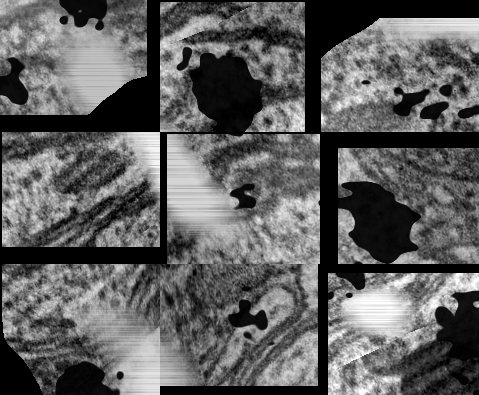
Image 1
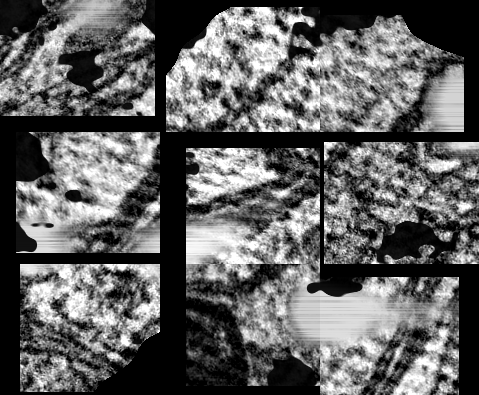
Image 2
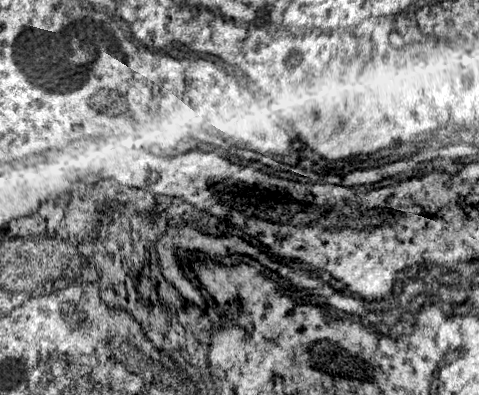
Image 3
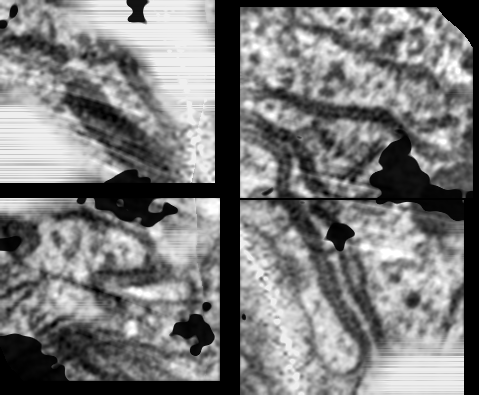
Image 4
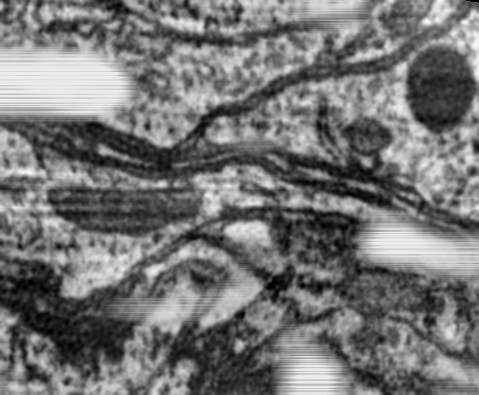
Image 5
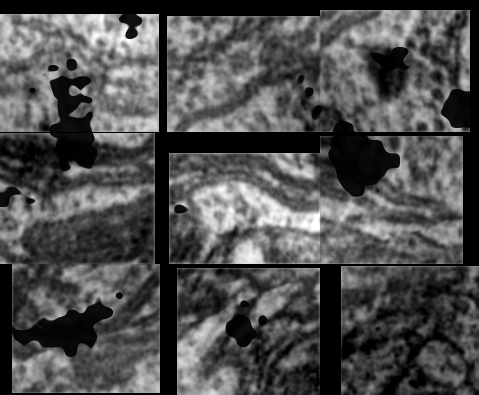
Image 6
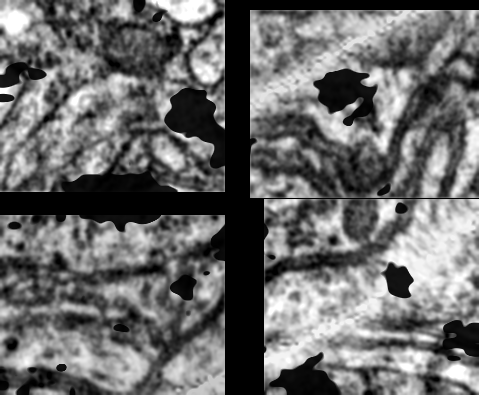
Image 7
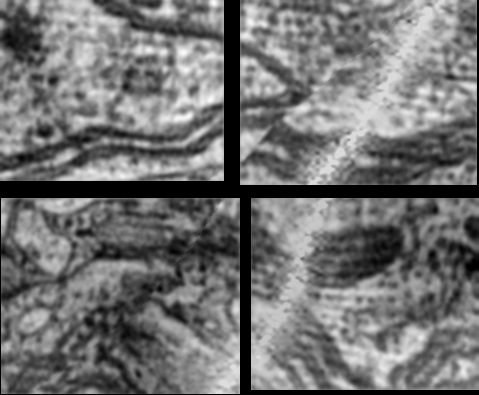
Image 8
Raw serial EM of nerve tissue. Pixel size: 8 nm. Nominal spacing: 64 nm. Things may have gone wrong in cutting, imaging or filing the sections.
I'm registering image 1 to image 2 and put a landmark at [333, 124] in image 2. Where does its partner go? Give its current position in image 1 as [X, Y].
[295, 247]

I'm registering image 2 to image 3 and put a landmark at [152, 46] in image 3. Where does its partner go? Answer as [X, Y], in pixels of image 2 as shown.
[241, 286]

